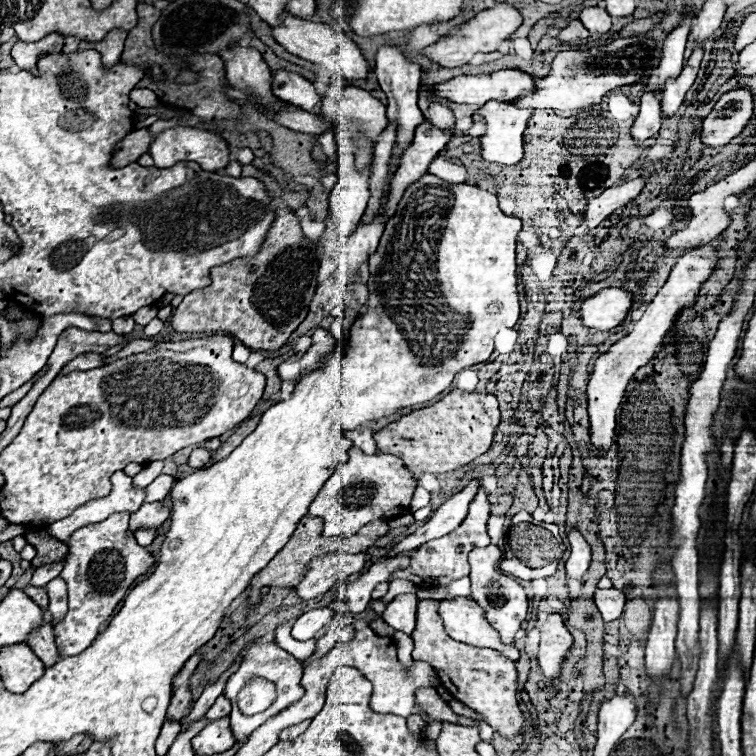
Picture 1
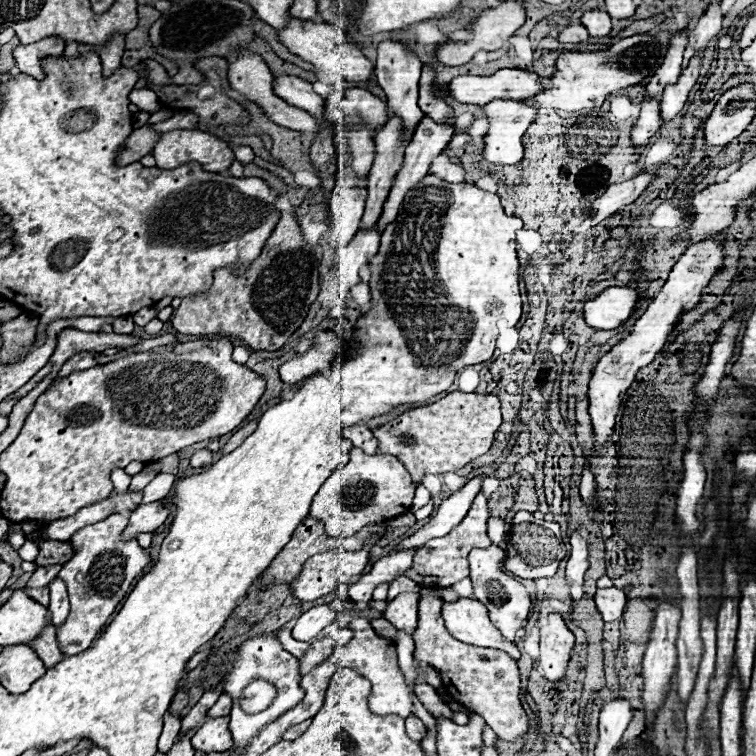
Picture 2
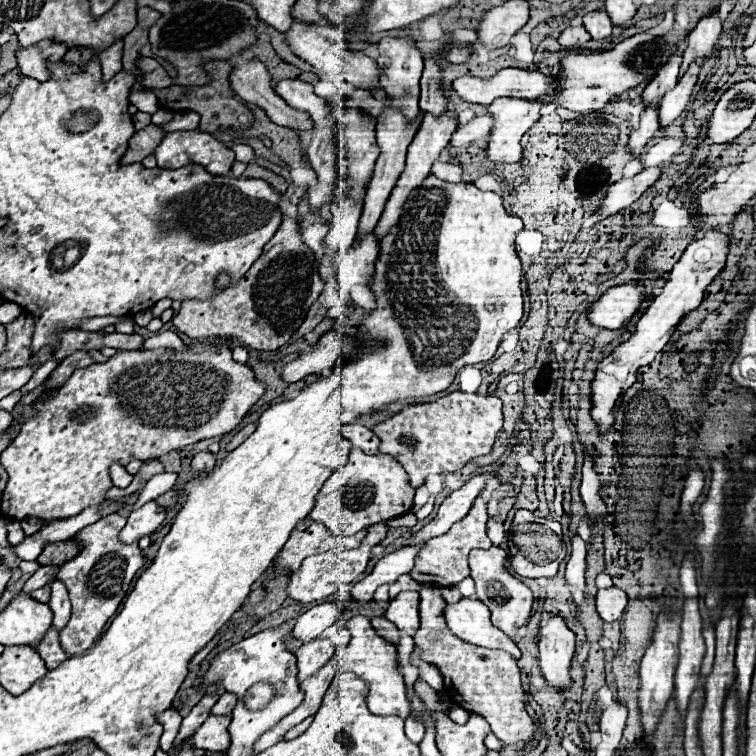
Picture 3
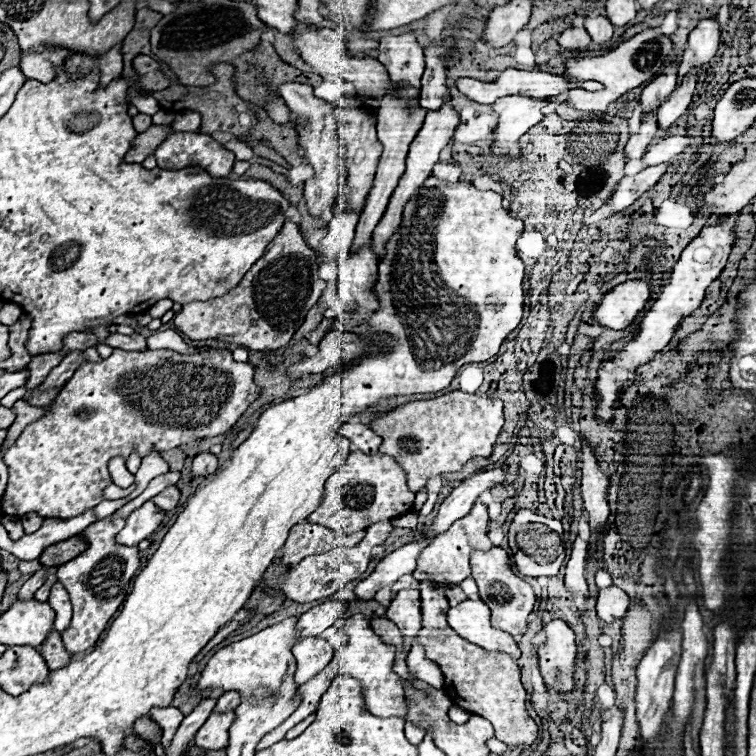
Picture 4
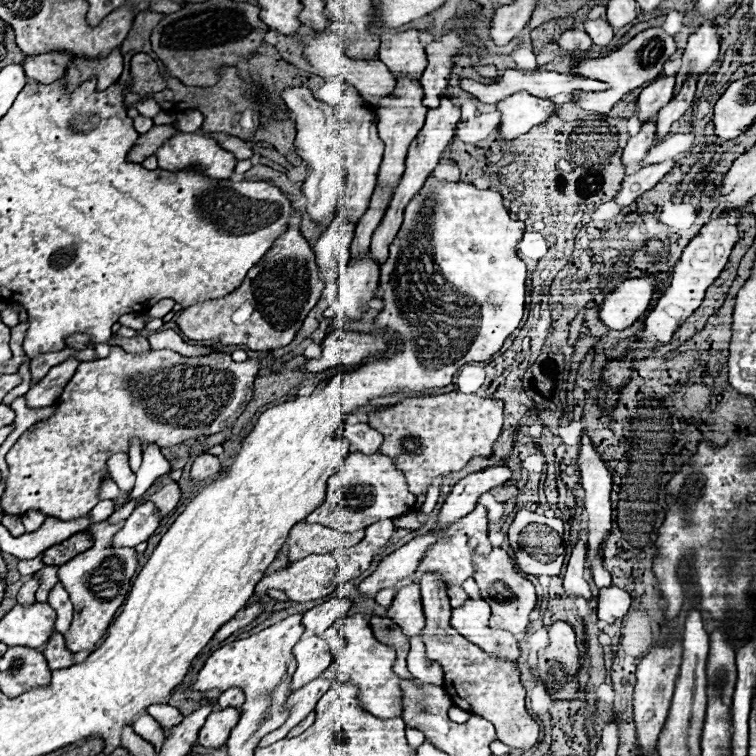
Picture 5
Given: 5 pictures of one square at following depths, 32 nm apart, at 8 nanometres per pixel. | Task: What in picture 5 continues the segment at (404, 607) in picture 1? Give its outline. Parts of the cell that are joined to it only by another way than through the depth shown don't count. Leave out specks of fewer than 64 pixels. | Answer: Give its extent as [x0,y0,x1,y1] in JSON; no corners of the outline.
[388,582,426,636]

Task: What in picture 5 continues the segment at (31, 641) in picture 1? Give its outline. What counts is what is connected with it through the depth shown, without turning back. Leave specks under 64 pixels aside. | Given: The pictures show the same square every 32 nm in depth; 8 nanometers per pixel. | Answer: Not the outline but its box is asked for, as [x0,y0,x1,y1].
[42,632,74,670]

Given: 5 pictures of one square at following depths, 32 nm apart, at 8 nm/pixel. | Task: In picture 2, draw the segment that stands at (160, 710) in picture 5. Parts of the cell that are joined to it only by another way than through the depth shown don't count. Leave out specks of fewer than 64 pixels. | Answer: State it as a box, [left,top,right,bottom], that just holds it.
[158,712,180,752]

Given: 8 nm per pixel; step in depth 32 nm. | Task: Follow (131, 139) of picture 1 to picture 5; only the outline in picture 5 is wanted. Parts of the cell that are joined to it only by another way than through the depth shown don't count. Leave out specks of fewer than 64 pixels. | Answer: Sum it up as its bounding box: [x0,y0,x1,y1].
[128,124,180,162]

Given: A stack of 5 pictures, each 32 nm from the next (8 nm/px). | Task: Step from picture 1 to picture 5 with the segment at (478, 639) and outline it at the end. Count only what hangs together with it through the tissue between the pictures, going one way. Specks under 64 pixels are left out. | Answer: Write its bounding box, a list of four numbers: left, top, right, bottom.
[450,600,520,662]

